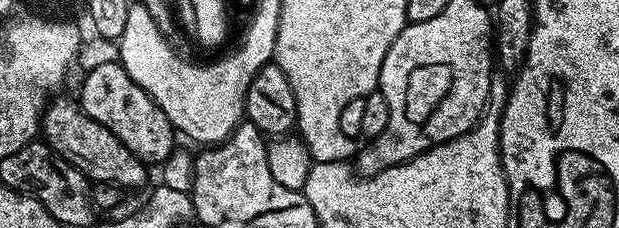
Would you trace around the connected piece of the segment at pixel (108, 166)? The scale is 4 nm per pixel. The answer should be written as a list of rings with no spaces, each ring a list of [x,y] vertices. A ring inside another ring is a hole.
[[[57,99],[47,103],[40,125],[41,135],[50,149],[76,166],[76,170],[80,170],[91,182],[117,184],[123,190],[140,187],[146,180],[147,165],[132,154],[132,150],[128,150],[128,146],[124,146],[120,138],[108,130],[108,126],[100,126],[100,122],[88,118],[88,114],[75,101],[73,104],[70,100]]]

